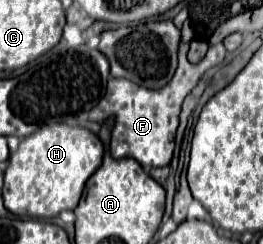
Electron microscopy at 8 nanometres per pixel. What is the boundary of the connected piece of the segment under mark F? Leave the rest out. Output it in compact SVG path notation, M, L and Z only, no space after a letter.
M180 43L178 47L178 67L174 77L164 85L162 89L146 89L140 87L138 83L132 83L128 79L110 79L108 81L108 91L102 97L102 101L90 111L90 119L96 123L104 123L106 119L114 119L114 127L110 133L110 153L114 159L120 157L132 157L136 159L144 169L152 167L164 167L170 163L174 151L174 137L176 137L176 127L178 127L178 115L180 115L180 105L184 97L196 87L198 79L214 65L222 63L226 57L226 49L222 43L214 45L208 49L206 57L192 65L186 59L188 45Z

